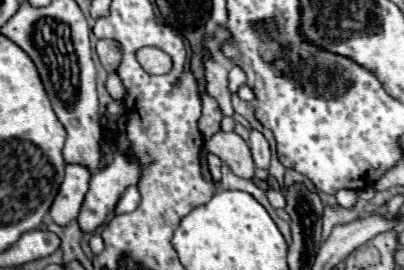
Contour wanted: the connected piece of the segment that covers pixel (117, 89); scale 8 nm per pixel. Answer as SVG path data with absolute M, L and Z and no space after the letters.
M110 73L105 83L105 88L114 100L123 100L126 90L116 73Z

